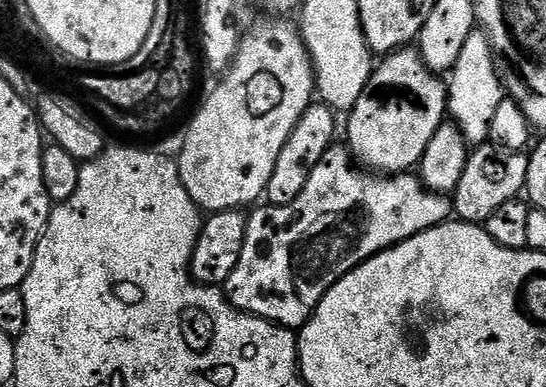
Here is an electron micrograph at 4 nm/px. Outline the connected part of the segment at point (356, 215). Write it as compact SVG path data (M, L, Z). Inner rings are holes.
M333 144L328 147L322 160L318 160L314 172L310 172L310 180L306 180L306 188L298 192L298 200L285 206L264 204L256 209L248 214L242 256L234 272L230 272L224 281L224 296L235 310L244 314L264 318L277 326L299 328L311 320L324 293L344 274L350 274L355 266L361 266L381 250L389 250L391 246L397 246L423 230L449 221L454 206L445 195L425 190L415 173L385 176L379 172L369 172L357 165L347 145Z

